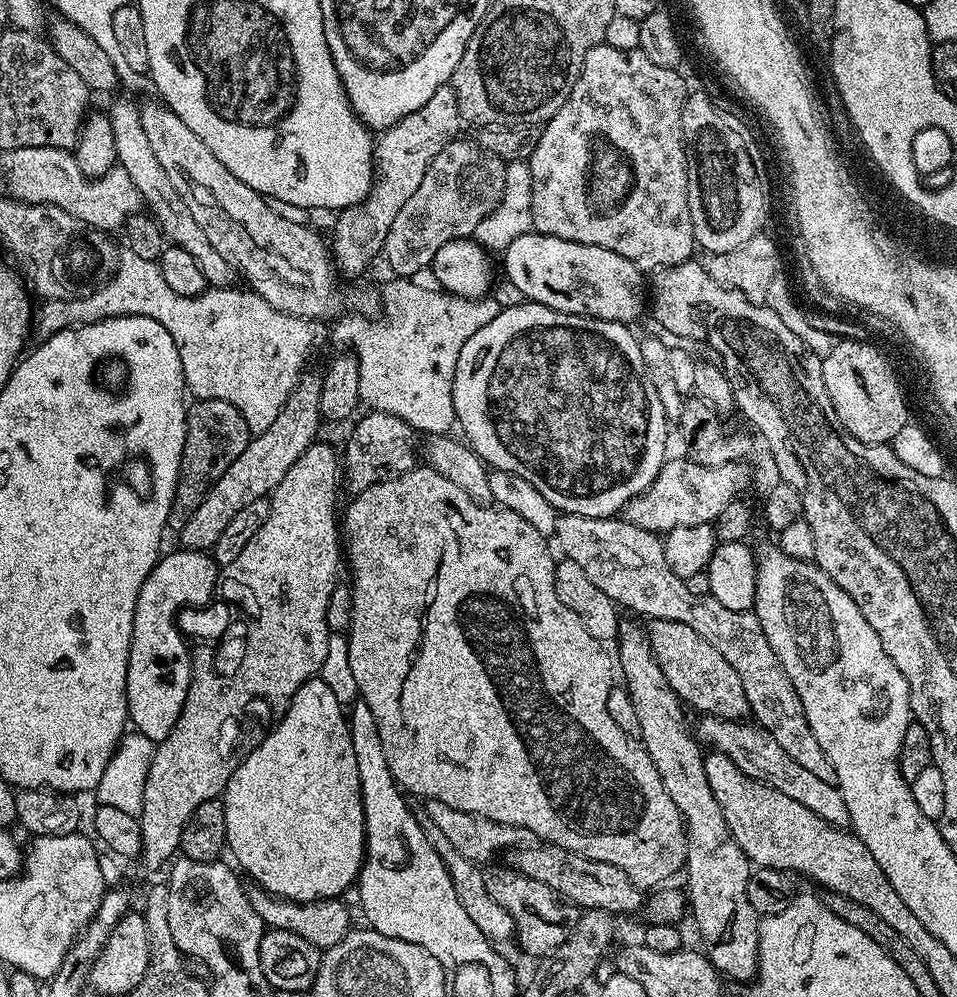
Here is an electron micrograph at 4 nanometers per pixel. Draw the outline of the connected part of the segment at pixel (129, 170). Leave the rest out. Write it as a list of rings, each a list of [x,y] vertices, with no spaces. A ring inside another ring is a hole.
[[[116,100],[112,105],[107,105],[106,111],[110,118],[110,130],[114,134],[117,165],[122,170],[126,170],[126,174],[130,174],[130,182],[134,182],[143,207],[160,225],[160,231],[171,243],[182,246],[182,250],[188,251],[194,257],[194,262],[198,262],[209,285],[231,285],[235,281],[232,279],[237,279],[238,276],[236,269],[230,262],[226,262],[226,258],[222,258],[222,254],[218,254],[218,250],[214,250],[214,246],[210,246],[210,238],[206,238],[202,226],[194,222],[194,214],[190,214],[190,206],[186,206],[178,190],[174,190],[174,182],[170,182],[170,174],[162,170],[162,162],[158,162],[158,157],[154,155],[154,149],[150,147],[149,139],[146,138],[142,128],[137,102],[135,104],[132,100]]]

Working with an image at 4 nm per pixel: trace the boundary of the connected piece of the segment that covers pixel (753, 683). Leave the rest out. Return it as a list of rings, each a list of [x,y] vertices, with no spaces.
[[[564,514],[556,521],[554,540],[555,543],[560,543],[560,548],[564,551],[563,555],[569,560],[578,562],[586,578],[590,578],[590,582],[594,582],[594,586],[598,586],[598,590],[602,590],[602,594],[606,594],[606,598],[613,600],[621,609],[629,608],[630,611],[637,612],[632,614],[640,618],[648,616],[649,621],[682,622],[690,626],[690,630],[702,634],[702,638],[706,638],[706,642],[710,642],[714,650],[718,650],[718,654],[722,654],[722,658],[726,658],[726,662],[730,662],[730,666],[738,670],[738,678],[742,678],[742,690],[746,690],[748,710],[754,717],[755,723],[765,728],[778,742],[778,746],[782,746],[782,750],[786,750],[786,754],[790,754],[794,762],[810,770],[810,774],[822,778],[822,782],[835,781],[834,766],[830,766],[830,758],[822,754],[822,746],[818,746],[818,738],[814,738],[814,730],[810,730],[810,722],[806,722],[804,717],[798,690],[794,690],[794,682],[790,682],[786,670],[782,670],[778,662],[778,654],[774,654],[770,642],[766,642],[766,634],[762,634],[762,626],[758,622],[755,611],[727,608],[711,594],[705,596],[690,594],[685,580],[678,578],[678,574],[674,574],[674,570],[666,566],[663,539],[657,533],[642,530],[623,518],[590,518]]]

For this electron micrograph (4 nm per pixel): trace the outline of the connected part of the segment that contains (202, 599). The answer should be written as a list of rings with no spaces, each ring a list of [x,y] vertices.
[[[179,550],[161,555],[156,561],[154,570],[144,579],[142,590],[138,594],[138,602],[134,610],[134,634],[130,642],[130,658],[126,670],[126,702],[131,727],[153,742],[165,740],[174,730],[179,715],[182,714],[183,703],[186,702],[187,690],[194,675],[192,656],[184,645],[185,637],[179,636],[176,623],[177,612],[184,609],[199,609],[209,603],[218,588],[218,565],[211,555],[204,550]]]

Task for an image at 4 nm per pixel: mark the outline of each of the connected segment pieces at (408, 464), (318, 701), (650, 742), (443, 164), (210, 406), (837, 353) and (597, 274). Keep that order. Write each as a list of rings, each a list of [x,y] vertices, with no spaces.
[[[375,410],[369,411],[353,430],[346,446],[346,456],[342,458],[346,462],[346,478],[351,488],[351,493],[358,493],[376,485],[380,481],[386,481],[390,477],[396,477],[406,473],[415,467],[414,460],[414,430],[404,420],[396,415],[386,414]]]
[[[313,678],[300,687],[298,691],[291,695],[292,701],[286,708],[284,715],[275,722],[274,727],[264,736],[261,743],[257,746],[257,748],[253,748],[252,752],[246,759],[241,760],[240,765],[238,766],[238,770],[234,770],[234,774],[230,778],[230,782],[228,783],[227,788],[224,789],[222,793],[222,799],[224,802],[224,813],[226,814],[226,848],[230,853],[232,851],[231,859],[235,861],[237,865],[238,863],[244,867],[243,875],[247,877],[249,876],[252,880],[257,880],[259,887],[270,893],[272,896],[280,896],[284,900],[296,900],[300,904],[305,904],[306,902],[310,902],[311,900],[335,900],[337,898],[343,897],[345,894],[344,891],[347,890],[348,887],[355,885],[357,883],[358,877],[360,875],[360,867],[364,865],[364,861],[366,859],[364,854],[364,807],[362,806],[362,790],[360,789],[360,779],[358,778],[358,758],[354,758],[354,742],[350,738],[350,730],[348,729],[348,716],[346,715],[345,705],[340,704],[338,702],[338,698],[334,698],[334,690],[330,690],[330,686],[326,686],[326,682],[319,678]]]
[[[632,618],[621,619],[619,634],[616,639],[618,654],[616,662],[626,681],[625,687],[630,694],[630,702],[634,702],[634,710],[638,713],[638,726],[640,727],[639,739],[642,746],[650,754],[654,762],[654,770],[662,778],[662,786],[666,794],[678,806],[680,816],[684,820],[684,832],[688,835],[688,858],[686,873],[688,872],[688,888],[686,898],[690,903],[690,916],[696,919],[696,928],[704,939],[702,945],[708,960],[716,967],[721,977],[732,980],[751,981],[755,977],[757,968],[760,967],[760,921],[754,906],[750,906],[750,898],[746,898],[746,882],[753,869],[750,867],[748,856],[734,842],[730,830],[726,826],[726,818],[722,818],[722,806],[718,806],[718,798],[714,798],[714,790],[710,790],[710,782],[706,778],[704,769],[705,753],[698,743],[697,737],[688,733],[684,725],[684,712],[682,701],[674,694],[670,682],[666,682],[661,667],[653,656],[652,644],[649,642],[648,632]]]
[[[464,139],[451,140],[434,162],[430,162],[426,178],[422,178],[406,206],[398,210],[398,218],[394,218],[390,234],[386,234],[382,256],[388,259],[397,277],[415,277],[415,272],[423,268],[425,271],[431,265],[434,254],[438,254],[446,242],[471,237],[478,222],[489,216],[502,198],[505,161],[487,155],[471,139]]]
[[[196,400],[187,405],[187,410],[186,438],[176,479],[176,493],[168,515],[168,528],[176,534],[182,530],[182,526],[186,526],[186,522],[190,522],[190,514],[202,506],[202,498],[206,498],[214,482],[226,474],[230,462],[234,462],[234,458],[246,450],[250,439],[246,418],[242,418],[242,414],[238,414],[230,402]]]
[[[841,339],[834,346],[834,350],[830,350],[830,354],[823,356],[822,376],[829,401],[834,402],[834,414],[838,414],[838,422],[842,422],[849,434],[863,444],[891,445],[898,430],[910,422],[910,416],[908,404],[904,401],[904,392],[900,389],[901,377],[898,372],[888,372],[888,368],[884,368],[884,360],[880,360],[881,355],[876,356],[876,347],[872,342],[863,344],[860,340]]]
[[[535,230],[514,238],[502,254],[508,280],[525,301],[575,316],[631,325],[646,312],[646,276],[634,262],[602,246],[579,244]]]

